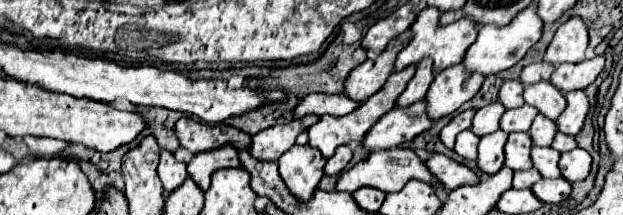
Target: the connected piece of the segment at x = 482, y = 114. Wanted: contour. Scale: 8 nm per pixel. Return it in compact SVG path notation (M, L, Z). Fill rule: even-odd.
M491 102L485 108L477 110L473 116L471 132L475 132L481 138L481 136L487 136L487 134L499 130L499 120L501 120L503 112L505 112L505 108L499 102Z

